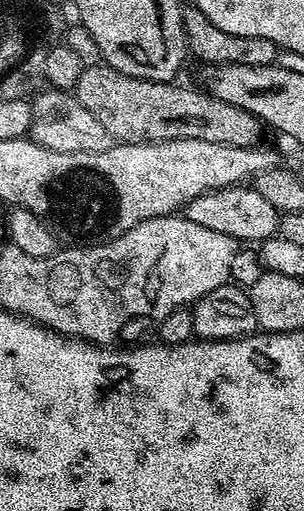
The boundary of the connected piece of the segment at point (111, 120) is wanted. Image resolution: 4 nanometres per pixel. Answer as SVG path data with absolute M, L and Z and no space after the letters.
M89 65L84 68L75 88L77 100L122 143L162 143L172 139L211 141L219 145L255 147L262 142L263 124L247 109L239 109L227 101L219 101L203 89L192 91L177 87L176 82L156 83L133 79L108 65Z

